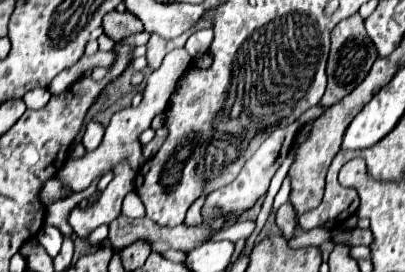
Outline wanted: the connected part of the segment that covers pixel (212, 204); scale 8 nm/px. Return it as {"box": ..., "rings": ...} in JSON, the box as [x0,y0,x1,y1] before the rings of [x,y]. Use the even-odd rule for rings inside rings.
{"box":[201,106,323,230],"rings":[[[313,106],[313,108],[307,110],[307,112],[309,112],[309,114],[305,114],[297,124],[291,124],[291,126],[287,126],[287,128],[277,128],[275,132],[271,132],[271,136],[269,136],[269,138],[255,150],[255,154],[243,164],[239,176],[237,176],[231,184],[227,184],[227,186],[223,186],[223,188],[219,188],[219,190],[215,190],[215,192],[211,192],[211,194],[207,196],[207,200],[205,200],[203,208],[201,208],[201,216],[203,216],[203,220],[209,224],[211,230],[221,230],[221,228],[227,228],[227,226],[235,224],[235,222],[241,218],[243,212],[251,210],[251,208],[255,206],[255,202],[257,202],[261,196],[265,196],[273,174],[277,172],[277,168],[281,166],[281,162],[287,158],[289,150],[291,150],[293,144],[295,144],[295,136],[297,136],[297,132],[299,132],[299,128],[301,128],[307,120],[321,116],[321,114],[323,114],[323,108],[321,108],[321,106]]]}

